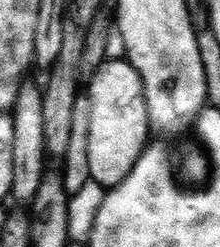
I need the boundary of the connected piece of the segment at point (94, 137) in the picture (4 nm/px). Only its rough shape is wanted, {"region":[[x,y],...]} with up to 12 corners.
{"region":[[106,61],[89,86],[89,177],[112,188],[150,145],[143,80]]}

